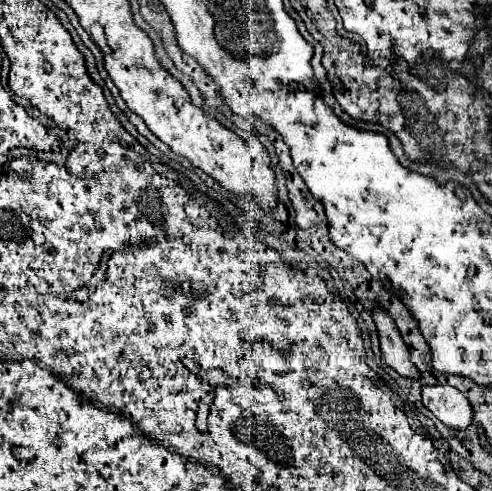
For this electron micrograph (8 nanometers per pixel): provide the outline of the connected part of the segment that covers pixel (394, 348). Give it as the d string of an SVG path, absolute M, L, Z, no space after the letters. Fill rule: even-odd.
M376 307L376 311L372 311L372 317L378 329L382 357L386 365L390 365L402 377L418 379L420 377L418 369L410 363L408 345L404 343L404 339L400 339L400 331L396 331L396 325L392 323L392 317L388 315L388 311L380 311L380 307Z

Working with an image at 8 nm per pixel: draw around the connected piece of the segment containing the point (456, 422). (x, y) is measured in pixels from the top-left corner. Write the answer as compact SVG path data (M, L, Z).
M424 385L422 403L448 427L462 429L472 423L474 411L468 399L450 385Z

